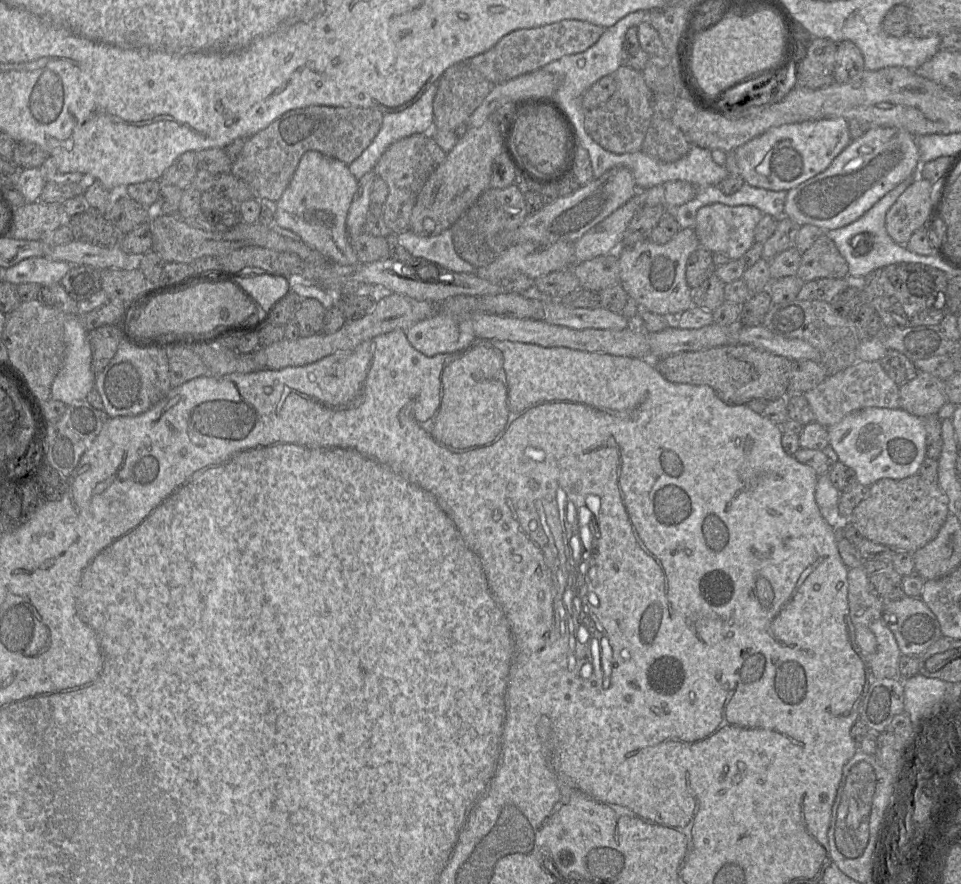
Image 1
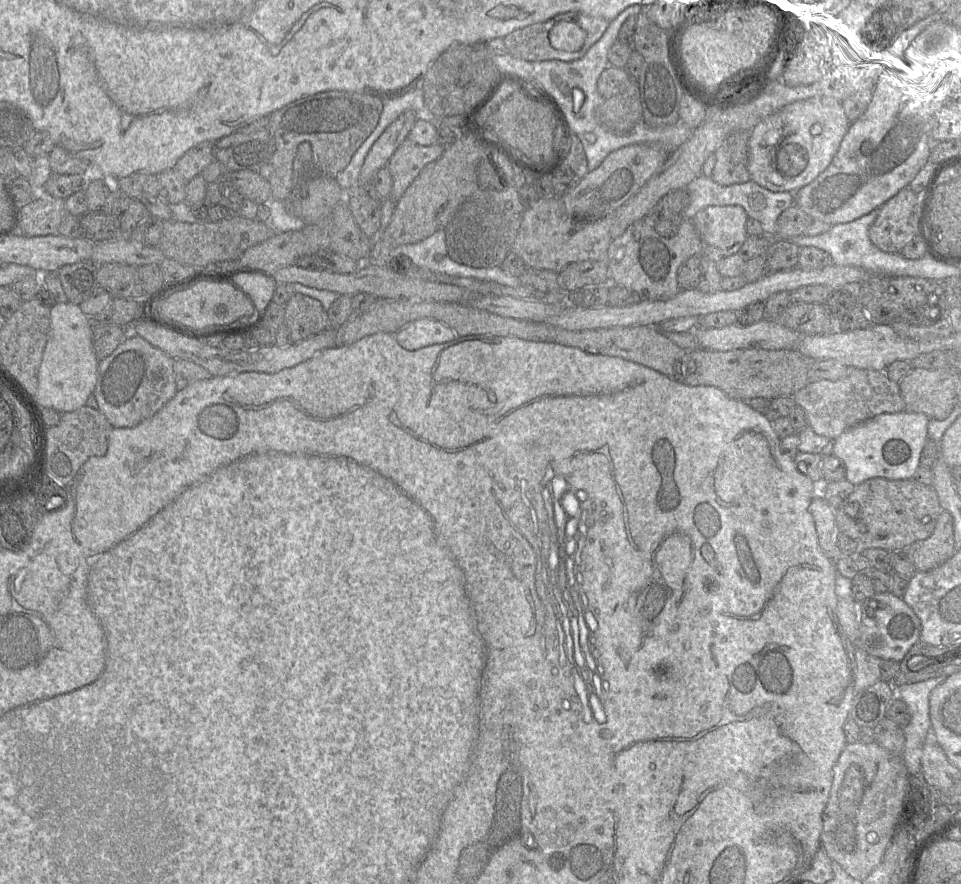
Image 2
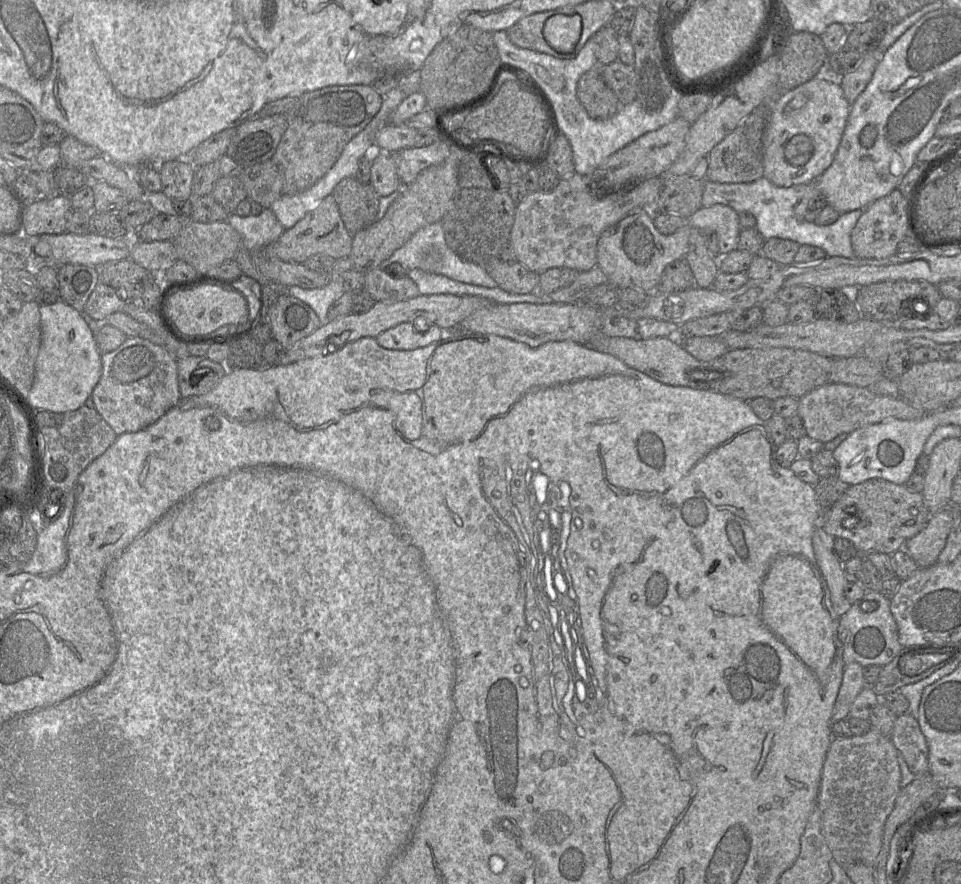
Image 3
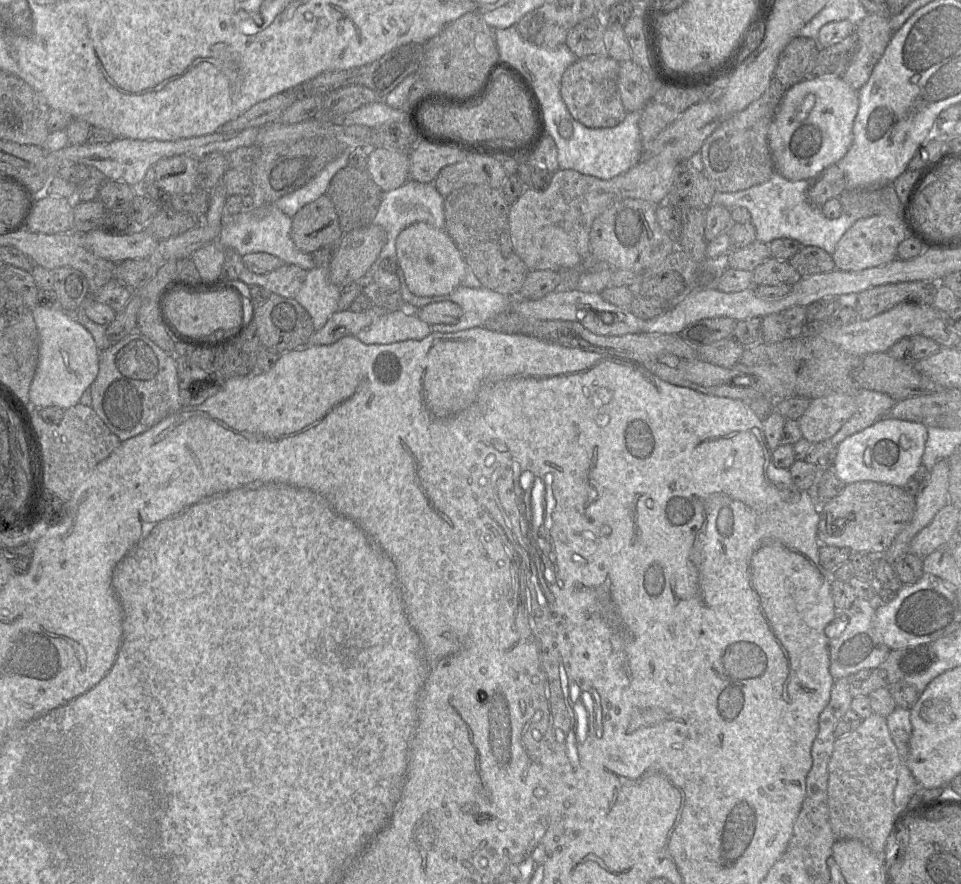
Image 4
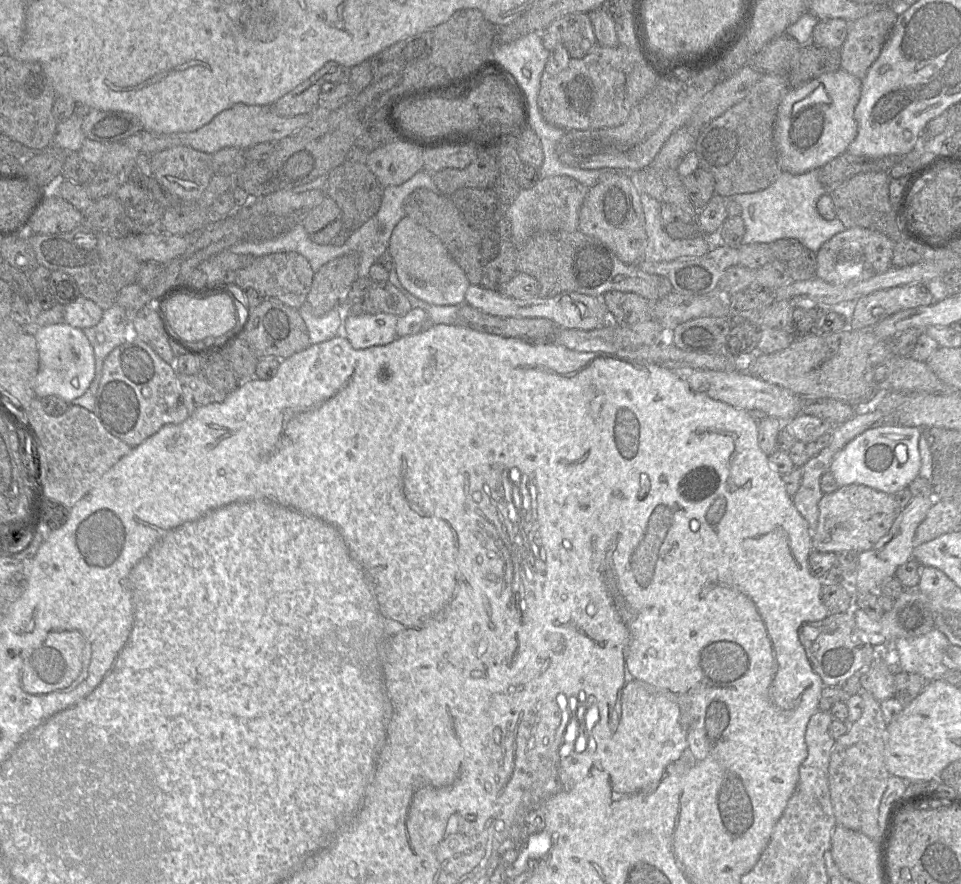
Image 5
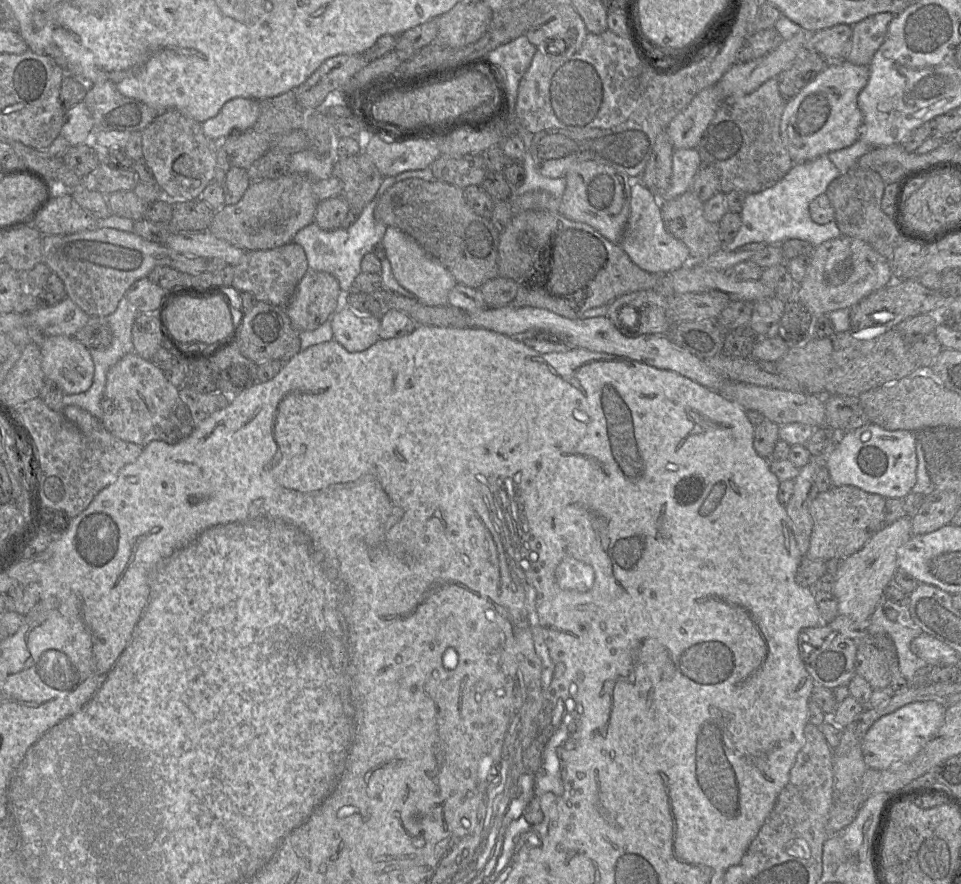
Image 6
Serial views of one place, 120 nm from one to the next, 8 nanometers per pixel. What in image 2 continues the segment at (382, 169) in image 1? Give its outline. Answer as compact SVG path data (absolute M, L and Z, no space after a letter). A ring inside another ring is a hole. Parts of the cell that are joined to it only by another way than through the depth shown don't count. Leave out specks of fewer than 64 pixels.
M406 138L386 165L392 176L392 190L389 198L396 203L421 170L439 159L444 150L445 146L441 144L422 146Z

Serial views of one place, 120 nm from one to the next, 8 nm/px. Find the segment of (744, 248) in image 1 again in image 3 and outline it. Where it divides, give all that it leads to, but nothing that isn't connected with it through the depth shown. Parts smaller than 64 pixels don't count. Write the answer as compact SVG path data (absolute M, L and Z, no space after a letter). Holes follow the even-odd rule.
M716 204L700 208L689 219L689 224L700 230L713 230L719 243L718 257L737 249L739 233L742 230L739 213L729 206Z

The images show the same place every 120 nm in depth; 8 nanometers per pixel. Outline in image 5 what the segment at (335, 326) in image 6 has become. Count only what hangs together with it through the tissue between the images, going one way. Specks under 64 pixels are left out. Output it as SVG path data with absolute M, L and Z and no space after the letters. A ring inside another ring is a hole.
M384 312L371 315L345 313L342 333L357 350L386 345L398 338L396 331L398 318Z

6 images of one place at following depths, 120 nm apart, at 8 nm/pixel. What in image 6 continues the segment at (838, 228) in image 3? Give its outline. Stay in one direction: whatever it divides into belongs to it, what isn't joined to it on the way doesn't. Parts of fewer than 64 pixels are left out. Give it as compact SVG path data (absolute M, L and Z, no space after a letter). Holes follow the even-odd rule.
M858 139L852 145L830 152L828 155L823 155L814 160L803 163L795 163L790 171L774 186L761 192L747 194L740 213L742 225L733 240L723 243L723 249L733 251L750 243L779 245L782 242L791 239L805 240L811 243L814 247L817 247L826 241L840 237L841 232L837 222L835 220L827 224L818 224L814 222L810 216L809 206L816 197L826 193L829 185L839 175L857 166L858 160L871 149L872 147L869 144Z

